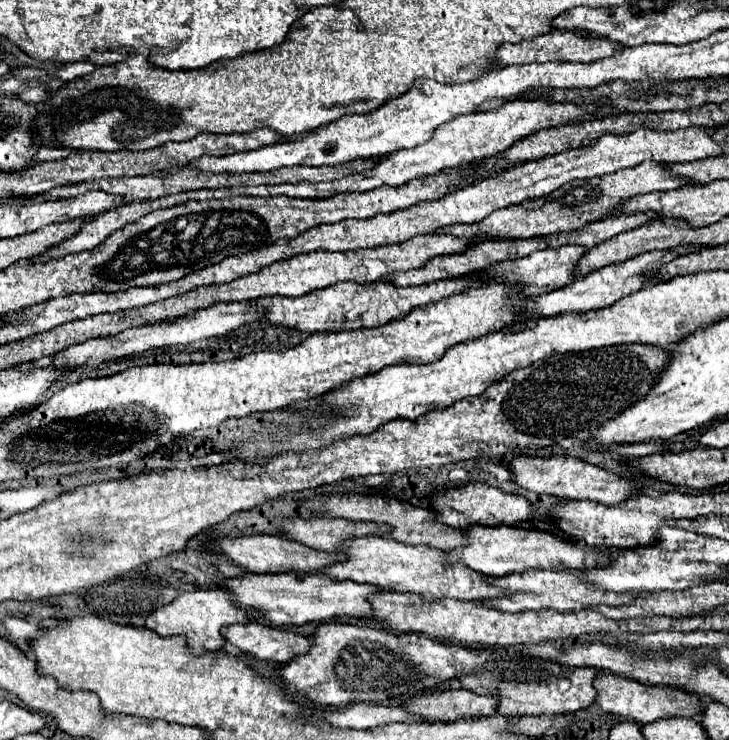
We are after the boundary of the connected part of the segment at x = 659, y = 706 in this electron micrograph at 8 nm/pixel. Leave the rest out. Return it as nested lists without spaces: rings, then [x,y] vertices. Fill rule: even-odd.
[[[605,672],[605,674],[599,674],[593,682],[595,690],[597,690],[597,698],[595,698],[595,706],[599,706],[603,712],[609,712],[609,714],[619,714],[623,718],[629,718],[629,720],[637,720],[641,724],[649,724],[649,722],[655,722],[655,720],[661,720],[661,718],[671,718],[671,716],[685,716],[685,718],[691,718],[695,716],[697,712],[701,712],[701,706],[699,706],[699,700],[689,694],[689,692],[683,692],[679,688],[669,688],[669,686],[645,686],[637,680],[631,680],[631,678],[625,678],[625,676],[617,676],[617,674],[611,674],[611,672]]]

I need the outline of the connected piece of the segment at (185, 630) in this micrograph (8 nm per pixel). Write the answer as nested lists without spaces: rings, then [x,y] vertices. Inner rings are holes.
[[[223,588],[185,592],[181,596],[177,596],[171,604],[161,606],[153,612],[153,630],[159,636],[183,634],[187,638],[189,650],[193,654],[207,654],[207,652],[215,652],[215,650],[223,648],[225,638],[221,636],[221,628],[231,626],[235,622],[237,624],[247,622],[247,610],[237,608],[233,602],[233,594]]]

